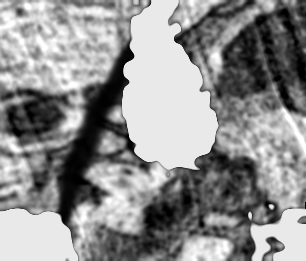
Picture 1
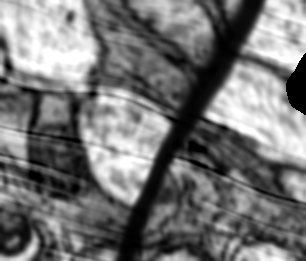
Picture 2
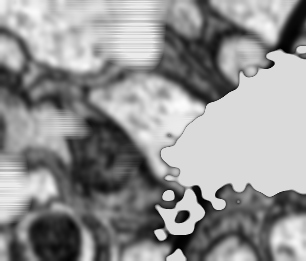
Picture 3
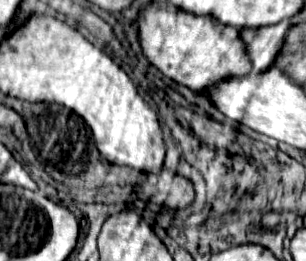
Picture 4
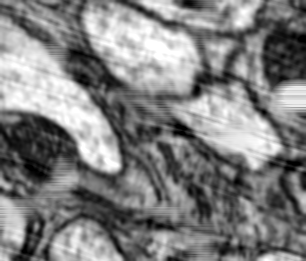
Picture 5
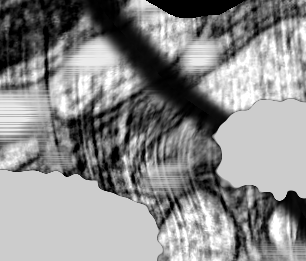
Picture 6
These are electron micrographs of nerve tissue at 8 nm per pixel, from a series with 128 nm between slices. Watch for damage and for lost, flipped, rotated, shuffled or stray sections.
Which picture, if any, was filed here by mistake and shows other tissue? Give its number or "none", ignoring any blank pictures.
1

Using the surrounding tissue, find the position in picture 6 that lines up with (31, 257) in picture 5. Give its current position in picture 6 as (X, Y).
(254, 253)

